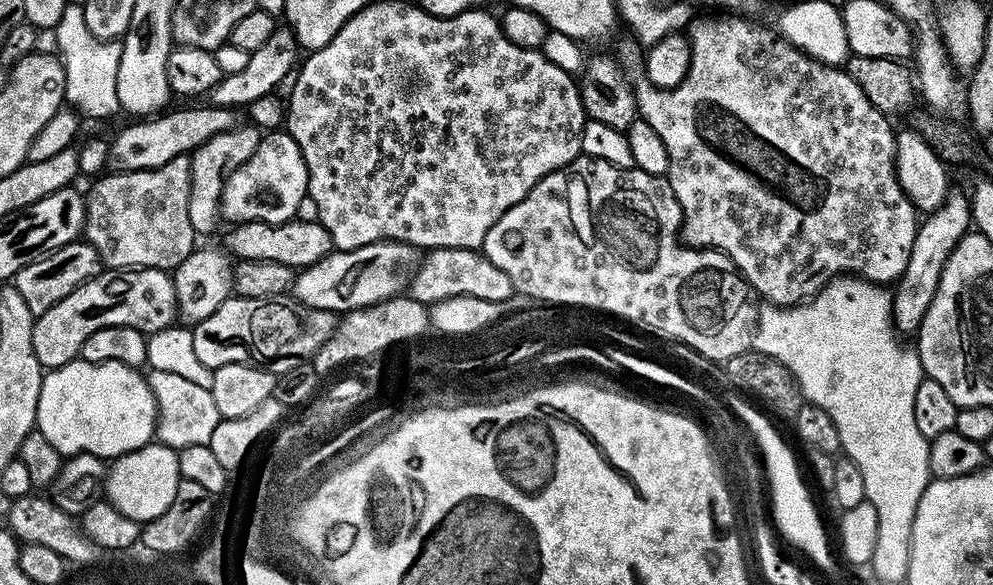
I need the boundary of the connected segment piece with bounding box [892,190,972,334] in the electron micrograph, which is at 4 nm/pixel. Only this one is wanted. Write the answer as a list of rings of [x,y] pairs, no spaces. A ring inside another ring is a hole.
[[[956,190],[949,191],[939,210],[931,213],[925,220],[928,221],[925,224],[923,221],[917,227],[914,246],[910,250],[910,262],[906,262],[906,270],[895,281],[892,290],[893,327],[902,334],[914,334],[919,331],[921,320],[937,292],[944,263],[947,262],[954,246],[969,231],[972,224],[972,205],[969,197]]]

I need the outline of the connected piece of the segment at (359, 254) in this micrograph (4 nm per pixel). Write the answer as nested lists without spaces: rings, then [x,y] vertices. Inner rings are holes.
[[[380,240],[377,244],[367,244],[358,250],[342,252],[333,250],[326,258],[314,262],[308,268],[297,271],[290,289],[305,308],[321,308],[327,312],[343,314],[359,308],[368,308],[372,304],[380,304],[383,300],[401,295],[409,287],[410,277],[418,267],[418,252],[410,244],[402,244],[399,240]]]

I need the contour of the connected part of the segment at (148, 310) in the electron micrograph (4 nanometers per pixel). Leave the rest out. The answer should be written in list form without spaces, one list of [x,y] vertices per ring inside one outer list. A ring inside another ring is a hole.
[[[122,268],[119,270],[102,270],[70,294],[66,294],[66,298],[62,298],[62,302],[50,306],[50,310],[41,312],[36,316],[34,322],[34,354],[38,354],[38,362],[45,370],[61,368],[79,357],[82,342],[86,342],[86,338],[90,338],[90,334],[94,334],[94,330],[102,330],[106,326],[134,326],[134,330],[151,334],[163,328],[173,327],[177,316],[175,282],[165,269]]]

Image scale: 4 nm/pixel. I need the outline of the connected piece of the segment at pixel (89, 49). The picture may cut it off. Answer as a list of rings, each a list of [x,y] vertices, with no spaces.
[[[68,2],[61,20],[57,22],[56,48],[58,59],[64,65],[64,100],[81,117],[104,120],[122,108],[122,44],[120,40],[99,40],[86,30],[83,7]]]

